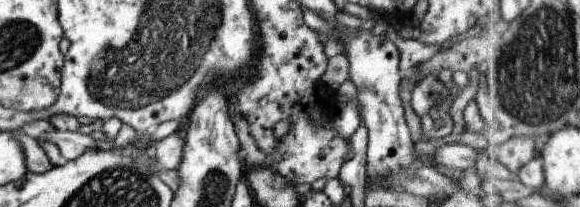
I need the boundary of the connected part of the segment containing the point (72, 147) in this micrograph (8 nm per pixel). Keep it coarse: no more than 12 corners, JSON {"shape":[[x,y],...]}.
{"shape":[[78,132],[43,134],[61,154],[59,165],[75,160],[85,150],[99,150],[95,140]]}

